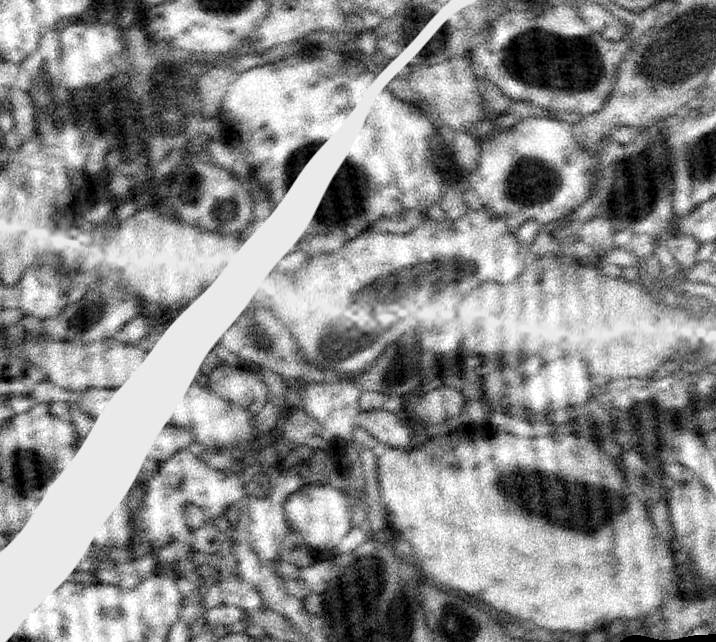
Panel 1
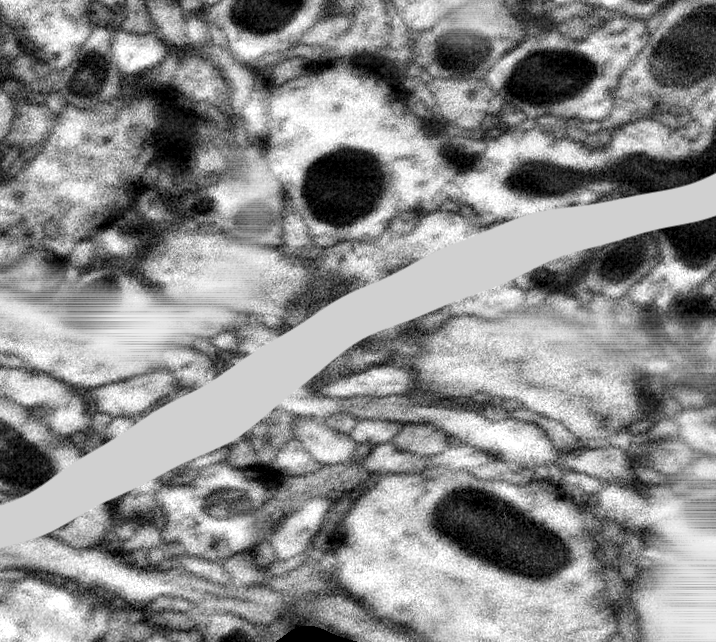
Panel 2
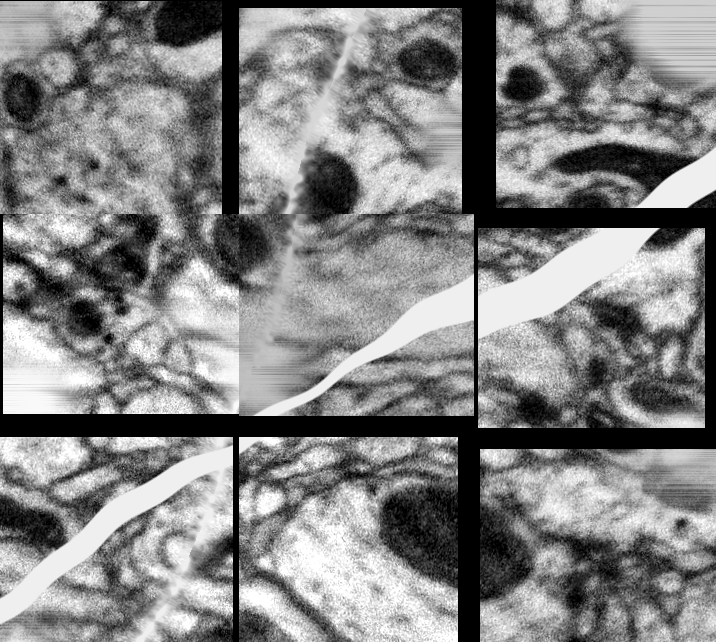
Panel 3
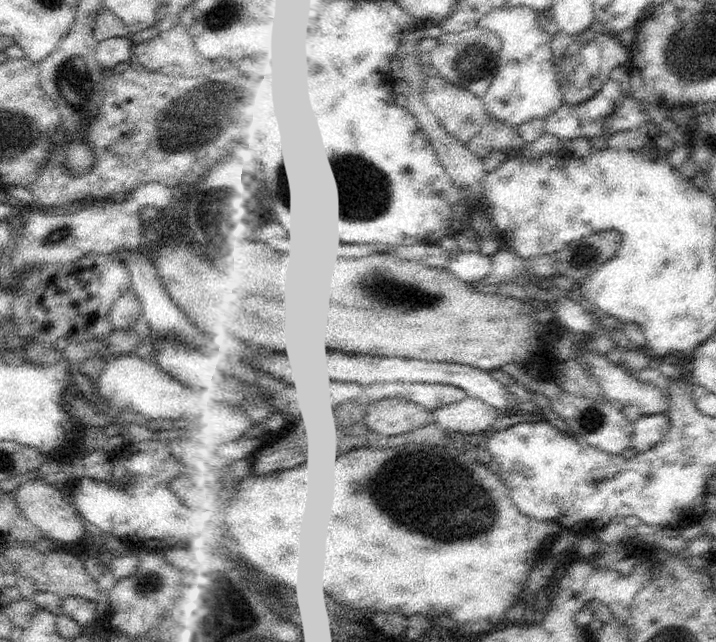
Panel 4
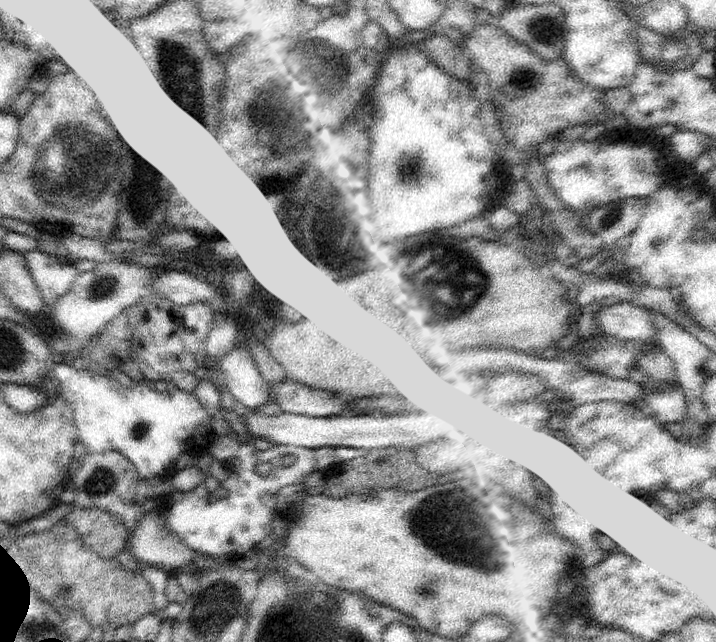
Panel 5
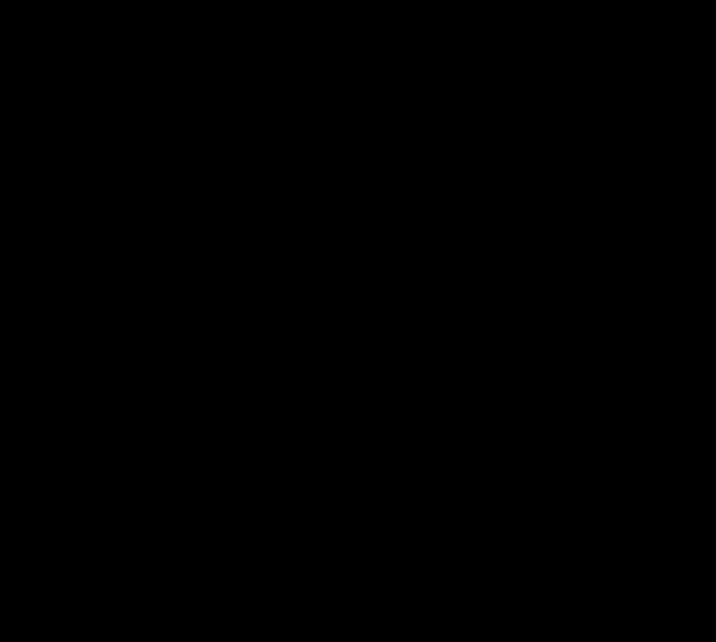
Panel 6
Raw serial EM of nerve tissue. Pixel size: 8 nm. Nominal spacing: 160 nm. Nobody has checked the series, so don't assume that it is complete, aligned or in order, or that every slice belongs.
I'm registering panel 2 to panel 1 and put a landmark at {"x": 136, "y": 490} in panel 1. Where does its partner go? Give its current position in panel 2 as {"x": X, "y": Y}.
{"x": 72, "y": 450}

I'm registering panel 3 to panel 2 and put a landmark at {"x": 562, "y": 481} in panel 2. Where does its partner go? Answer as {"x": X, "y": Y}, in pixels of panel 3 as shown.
{"x": 535, "y": 485}

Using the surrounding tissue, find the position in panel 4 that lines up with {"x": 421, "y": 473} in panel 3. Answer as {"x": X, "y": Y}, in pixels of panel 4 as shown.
{"x": 418, "y": 444}

